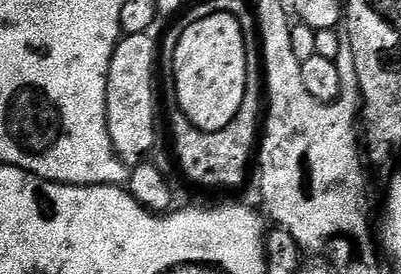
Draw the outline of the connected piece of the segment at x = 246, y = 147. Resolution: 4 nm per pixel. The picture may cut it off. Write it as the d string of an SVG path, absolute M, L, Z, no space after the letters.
M253 74L247 80L247 88L243 92L243 104L239 108L239 112L235 116L235 120L231 120L231 124L227 124L227 128L223 128L219 132L203 132L196 130L194 126L190 126L184 120L178 120L173 126L173 146L177 149L177 162L181 165L181 170L194 182L197 186L206 186L209 190L233 190L236 186L241 186L245 182L245 177L249 174L249 161L254 161L255 151L259 146L259 135L263 130L263 91L265 90L264 77Z

